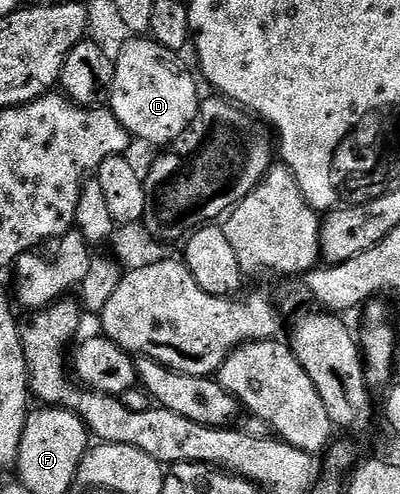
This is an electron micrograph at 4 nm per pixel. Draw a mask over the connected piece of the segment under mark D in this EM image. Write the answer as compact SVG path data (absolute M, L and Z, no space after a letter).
M145 35L134 36L122 47L117 61L113 62L115 75L107 107L115 119L123 123L130 138L146 140L154 147L169 147L172 141L184 135L188 125L196 122L199 108L198 78L194 70L189 70L181 59L178 54Z

